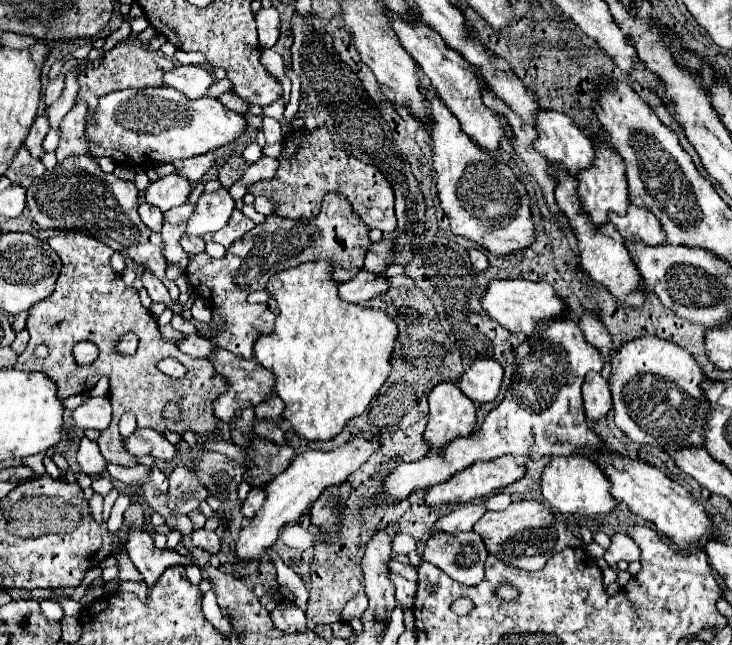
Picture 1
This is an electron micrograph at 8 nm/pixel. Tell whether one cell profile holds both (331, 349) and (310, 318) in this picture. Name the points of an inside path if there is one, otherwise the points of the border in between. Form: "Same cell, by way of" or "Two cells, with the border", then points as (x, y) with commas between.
Same cell, by way of (314, 336)

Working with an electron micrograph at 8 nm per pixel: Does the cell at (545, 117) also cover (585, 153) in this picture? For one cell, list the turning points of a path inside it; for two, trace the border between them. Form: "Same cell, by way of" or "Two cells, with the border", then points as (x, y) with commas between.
Same cell, by way of (560, 131), (578, 145)

